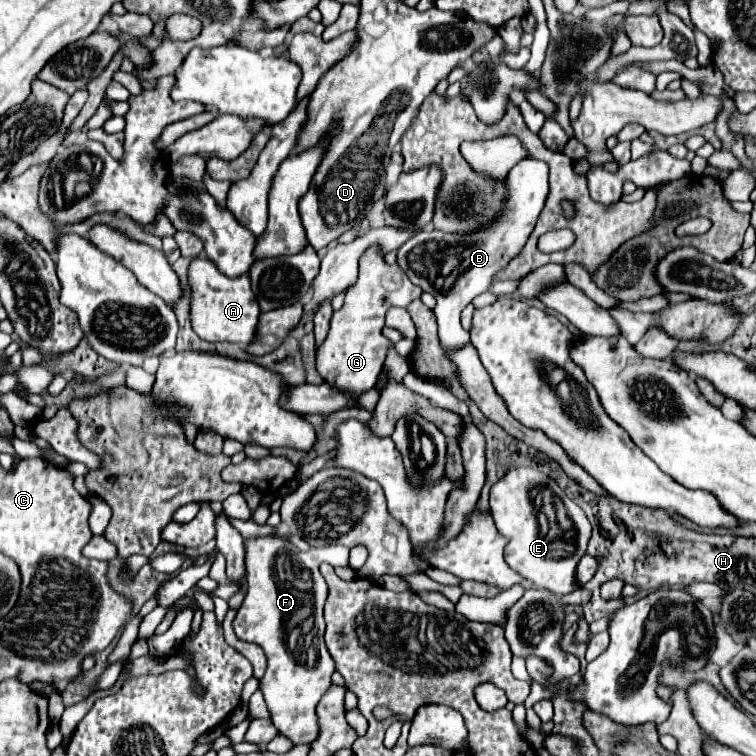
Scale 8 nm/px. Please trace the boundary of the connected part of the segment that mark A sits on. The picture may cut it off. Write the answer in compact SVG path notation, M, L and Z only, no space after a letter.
M193 258L187 272L191 290L191 326L201 340L207 342L237 342L251 344L255 340L255 324L259 320L259 304L251 290L249 274L229 278L209 260Z

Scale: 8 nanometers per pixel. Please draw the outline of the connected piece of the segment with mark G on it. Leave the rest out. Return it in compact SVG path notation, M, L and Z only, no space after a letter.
M369 248L359 262L359 278L355 286L345 292L345 304L333 313L327 338L317 350L316 369L323 382L333 390L347 392L355 400L359 400L363 392L375 388L387 350L395 346L381 334L385 314L393 306L405 308L411 300L419 298L421 292L423 290L415 286L397 264L385 264L379 250Z

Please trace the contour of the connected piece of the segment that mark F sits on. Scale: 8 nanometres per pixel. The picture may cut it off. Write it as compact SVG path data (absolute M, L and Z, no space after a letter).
M259 536L247 540L247 594L233 620L239 640L259 644L267 656L267 672L259 682L273 726L293 744L309 744L319 738L317 704L331 688L331 676L337 672L323 632L323 606L327 600L327 582L319 572L321 562L347 566L349 548L325 546L299 552L291 542L279 536Z

